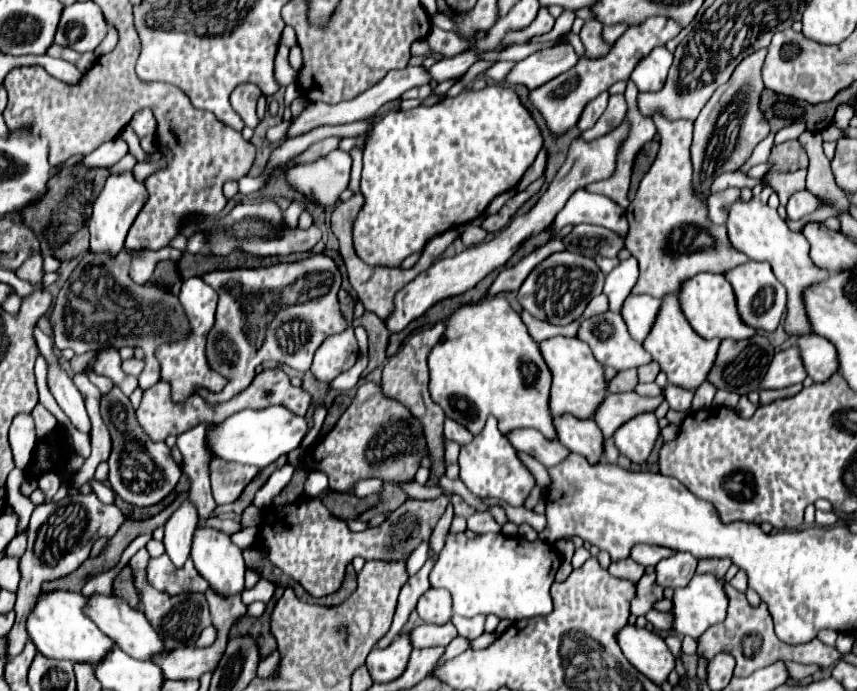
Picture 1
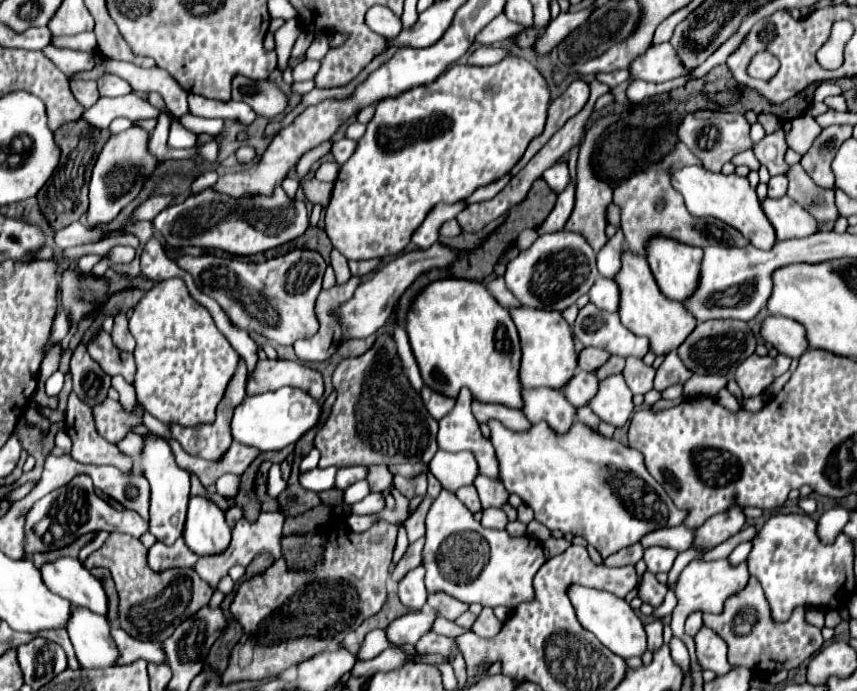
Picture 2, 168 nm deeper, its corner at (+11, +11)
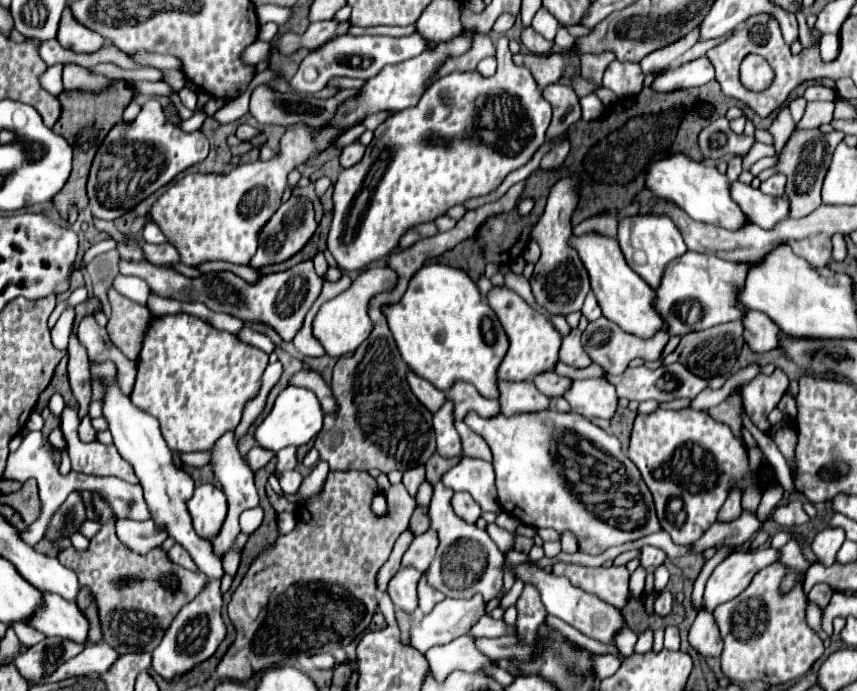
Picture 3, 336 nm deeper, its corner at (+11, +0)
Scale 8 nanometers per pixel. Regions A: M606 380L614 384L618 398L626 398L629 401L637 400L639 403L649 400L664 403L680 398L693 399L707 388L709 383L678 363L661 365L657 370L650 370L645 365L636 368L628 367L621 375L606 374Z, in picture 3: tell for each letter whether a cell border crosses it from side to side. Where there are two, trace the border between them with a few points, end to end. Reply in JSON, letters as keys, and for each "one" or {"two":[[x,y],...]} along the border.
{"A":"one"}

